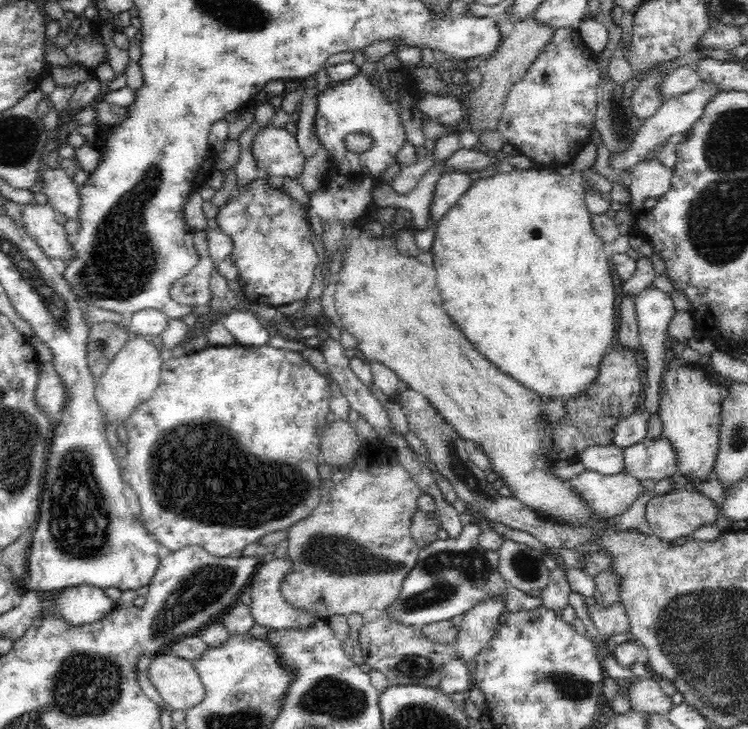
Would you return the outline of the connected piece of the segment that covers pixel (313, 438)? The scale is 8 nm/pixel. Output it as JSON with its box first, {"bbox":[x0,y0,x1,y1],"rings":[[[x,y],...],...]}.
{"bbox":[125,345,331,557],"rings":[[[226,345],[206,346],[190,355],[172,356],[163,362],[160,382],[154,396],[142,402],[125,422],[128,433],[127,468],[129,482],[138,494],[140,502],[140,520],[146,531],[154,536],[162,546],[163,552],[175,552],[186,546],[200,546],[218,557],[240,556],[244,548],[252,542],[260,541],[262,536],[277,531],[286,531],[300,520],[310,517],[320,503],[322,479],[318,466],[322,463],[321,439],[329,425],[326,416],[330,412],[329,398],[331,390],[327,377],[316,371],[298,352],[276,348],[274,346]]]}

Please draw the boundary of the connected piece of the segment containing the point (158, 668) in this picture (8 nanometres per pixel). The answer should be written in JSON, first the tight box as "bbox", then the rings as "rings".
{"bbox":[147,654,206,711],"rings":[[[173,654],[155,656],[147,676],[165,704],[173,710],[187,711],[204,700],[206,688],[192,661]]]}

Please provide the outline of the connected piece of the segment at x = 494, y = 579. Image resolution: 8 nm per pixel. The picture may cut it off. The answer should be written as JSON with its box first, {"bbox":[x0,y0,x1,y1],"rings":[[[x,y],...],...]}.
{"bbox":[386,523,509,629],"rings":[[[470,523],[464,526],[460,537],[436,540],[421,548],[416,567],[405,576],[404,582],[400,586],[400,592],[397,593],[398,597],[386,608],[388,611],[386,615],[396,619],[397,624],[421,629],[428,624],[442,622],[454,618],[458,614],[464,614],[473,605],[480,604],[482,600],[488,600],[488,596],[507,596],[509,586],[499,571],[499,555],[496,551],[486,550],[478,544],[478,536],[481,532],[474,534],[476,530],[470,528],[470,534],[466,534],[468,526],[477,525]]]}

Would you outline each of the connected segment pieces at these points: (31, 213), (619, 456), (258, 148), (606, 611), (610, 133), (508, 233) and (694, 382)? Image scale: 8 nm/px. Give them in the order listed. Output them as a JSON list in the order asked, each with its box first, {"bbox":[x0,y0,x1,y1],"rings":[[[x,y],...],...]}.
[{"bbox":[22,205,75,269],"rings":[[[24,205],[22,208],[22,225],[27,233],[38,243],[38,246],[46,253],[49,259],[54,261],[61,269],[75,255],[72,250],[72,242],[69,241],[63,225],[56,221],[57,213],[50,205]]]},{"bbox":[579,445,624,476],"rings":[[[610,445],[586,447],[580,454],[579,460],[585,468],[604,476],[624,473],[623,448]]]},{"bbox":[252,124,306,180],"rings":[[[270,124],[255,131],[252,155],[257,168],[276,180],[285,176],[296,178],[306,162],[300,155],[297,138],[287,129]]]},{"bbox":[587,602,629,638],"rings":[[[619,602],[602,609],[596,607],[596,605],[588,605],[587,613],[602,638],[629,633],[628,615],[624,610],[623,604]]]},{"bbox":[595,69,644,156],"rings":[[[599,69],[598,72],[601,74],[601,82],[597,85],[595,130],[600,132],[601,139],[608,151],[610,151],[610,154],[615,154],[615,156],[616,154],[624,154],[630,148],[630,144],[634,142],[633,138],[637,135],[644,120],[636,118],[636,115],[632,112],[630,97],[622,95],[624,84],[616,84],[609,72],[605,76],[602,74],[602,69]]]},{"bbox":[430,140,616,400],"rings":[[[590,140],[572,162],[574,172],[567,176],[563,176],[555,168],[540,165],[535,165],[530,169],[498,170],[497,173],[487,178],[480,176],[479,179],[473,181],[470,188],[458,199],[458,202],[433,225],[435,236],[430,251],[434,260],[433,267],[438,274],[436,282],[438,282],[438,288],[442,292],[446,312],[454,318],[454,322],[462,328],[466,338],[486,359],[504,374],[536,392],[542,400],[554,400],[561,397],[570,400],[578,396],[580,392],[585,391],[599,375],[600,363],[616,338],[614,333],[616,332],[616,290],[614,290],[612,272],[610,271],[611,259],[604,253],[606,243],[595,233],[591,214],[585,203],[585,194],[582,191],[583,171],[592,167],[596,158],[597,147]]]},{"bbox":[659,368,721,482],"rings":[[[666,368],[660,386],[659,414],[663,424],[663,436],[671,441],[678,456],[678,474],[688,480],[704,482],[708,472],[715,470],[719,448],[721,425],[720,386],[714,378],[700,368]]]}]

